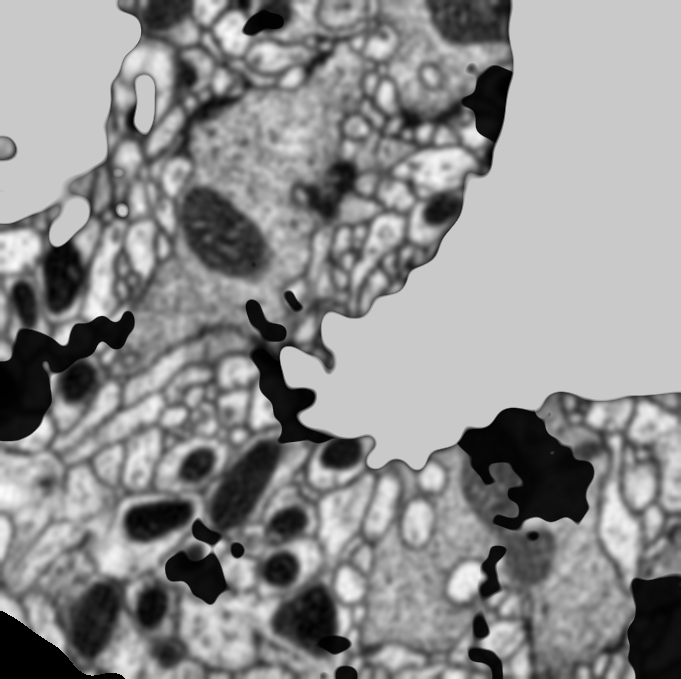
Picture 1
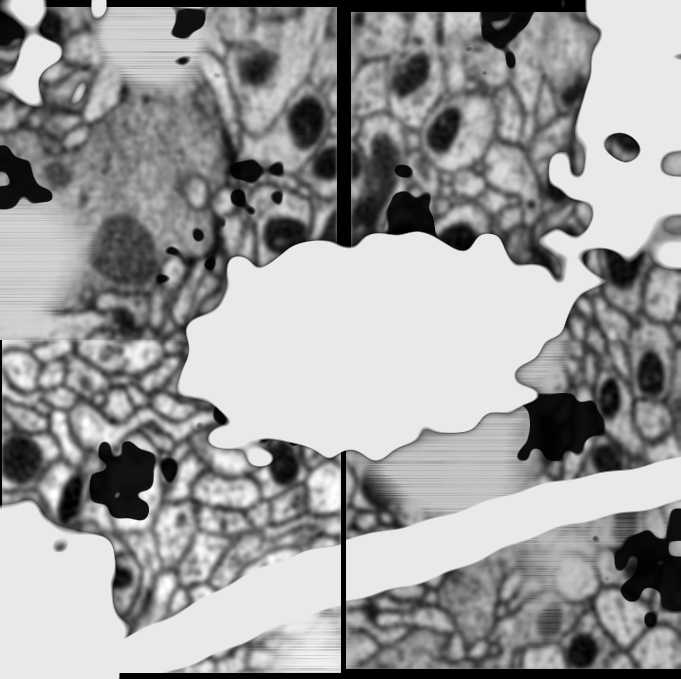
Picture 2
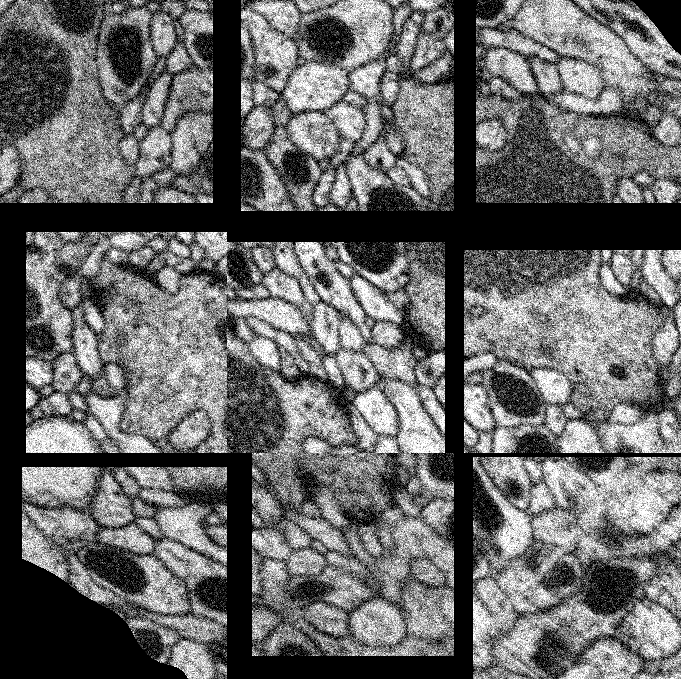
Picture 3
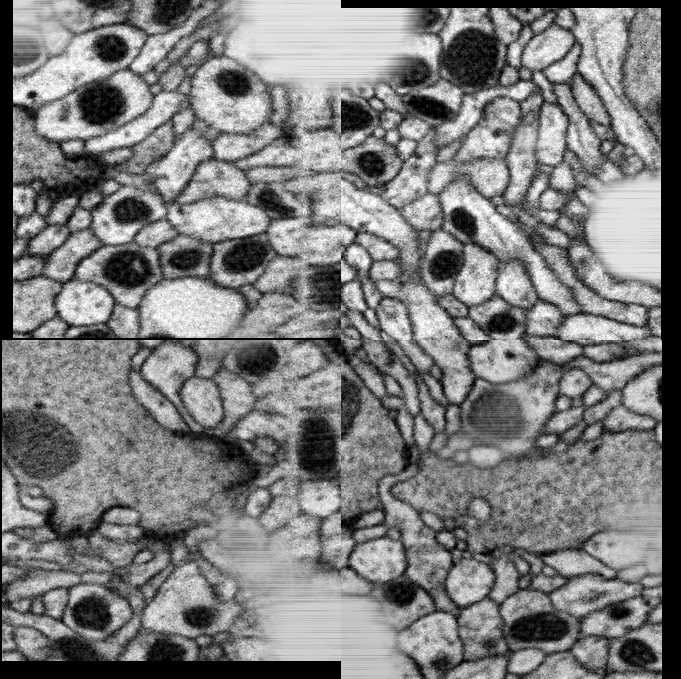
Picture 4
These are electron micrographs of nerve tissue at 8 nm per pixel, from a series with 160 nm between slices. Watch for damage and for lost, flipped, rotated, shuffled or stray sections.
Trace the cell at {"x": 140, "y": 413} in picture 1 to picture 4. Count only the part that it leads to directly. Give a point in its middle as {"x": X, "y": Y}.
{"x": 98, "y": 108}

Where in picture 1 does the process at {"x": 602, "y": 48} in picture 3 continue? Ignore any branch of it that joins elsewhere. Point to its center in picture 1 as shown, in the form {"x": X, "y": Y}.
{"x": 654, "y": 427}

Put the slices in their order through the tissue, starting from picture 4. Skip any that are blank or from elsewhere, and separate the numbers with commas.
4, 2, 1, 3

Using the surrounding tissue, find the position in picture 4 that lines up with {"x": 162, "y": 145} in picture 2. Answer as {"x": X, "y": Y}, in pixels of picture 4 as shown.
{"x": 161, "y": 474}

